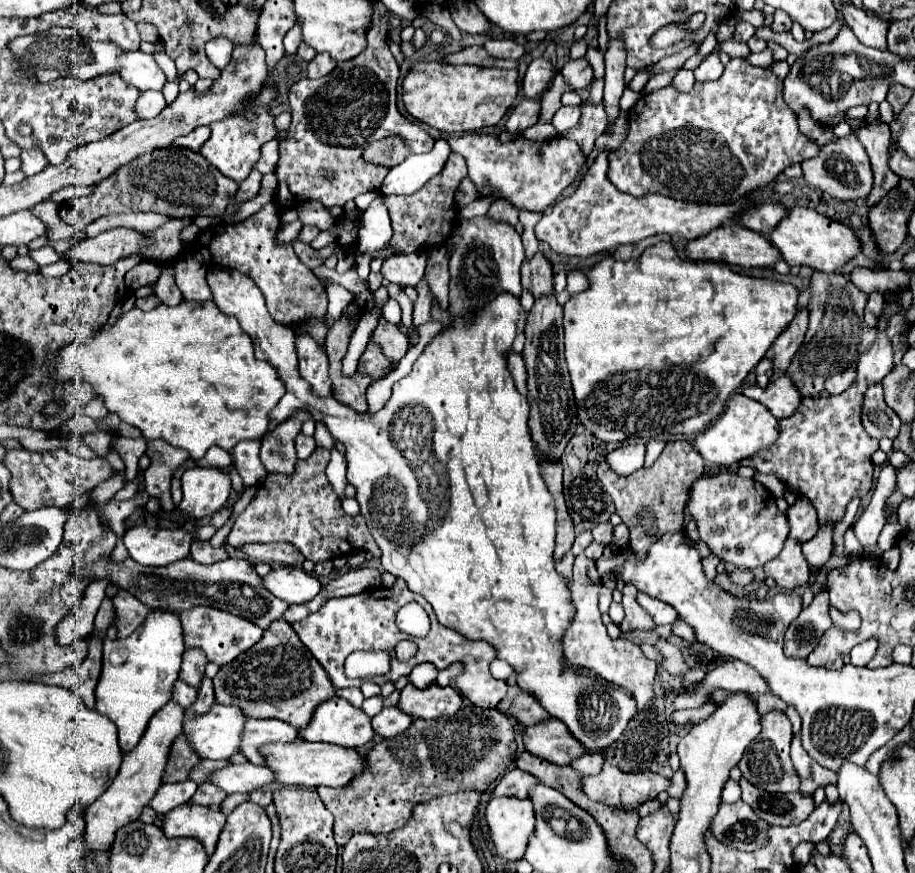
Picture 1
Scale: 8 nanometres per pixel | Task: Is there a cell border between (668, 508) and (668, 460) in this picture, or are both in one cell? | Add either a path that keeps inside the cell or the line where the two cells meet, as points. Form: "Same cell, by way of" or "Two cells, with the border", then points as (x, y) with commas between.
Same cell, by way of (662, 484)

